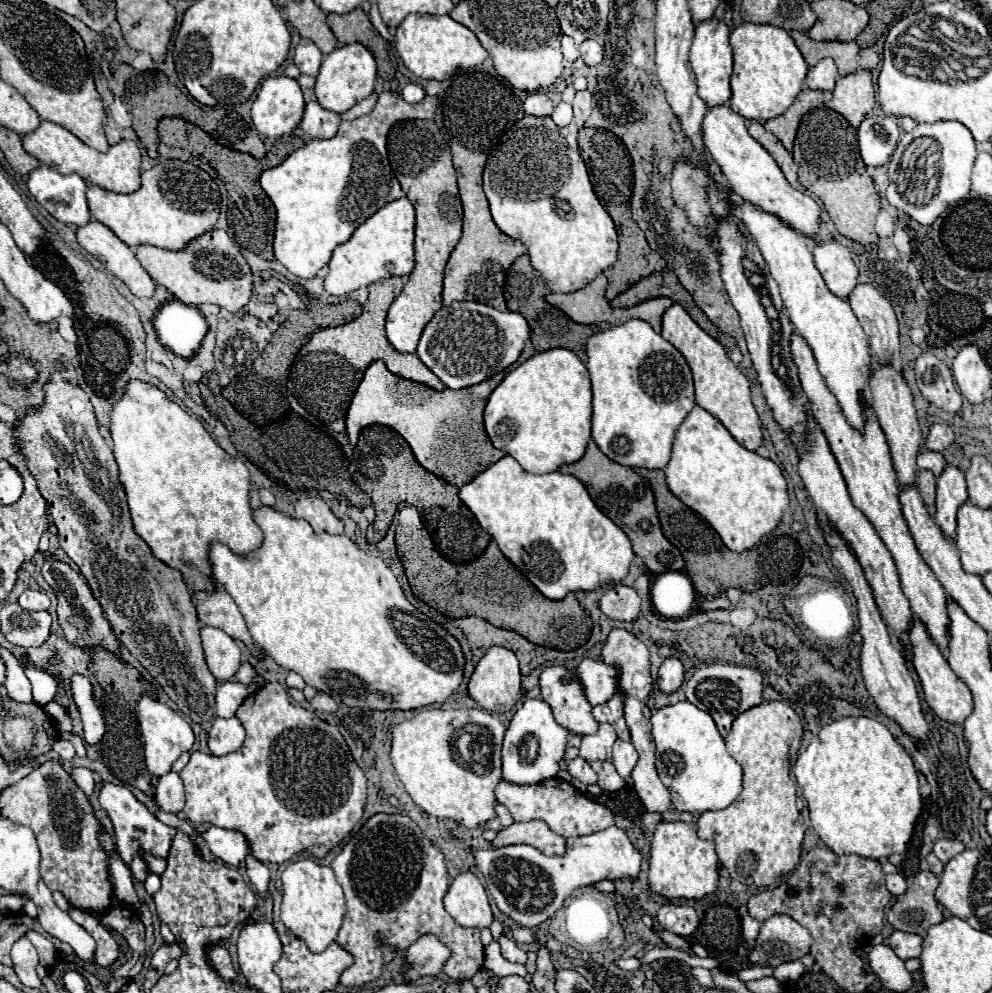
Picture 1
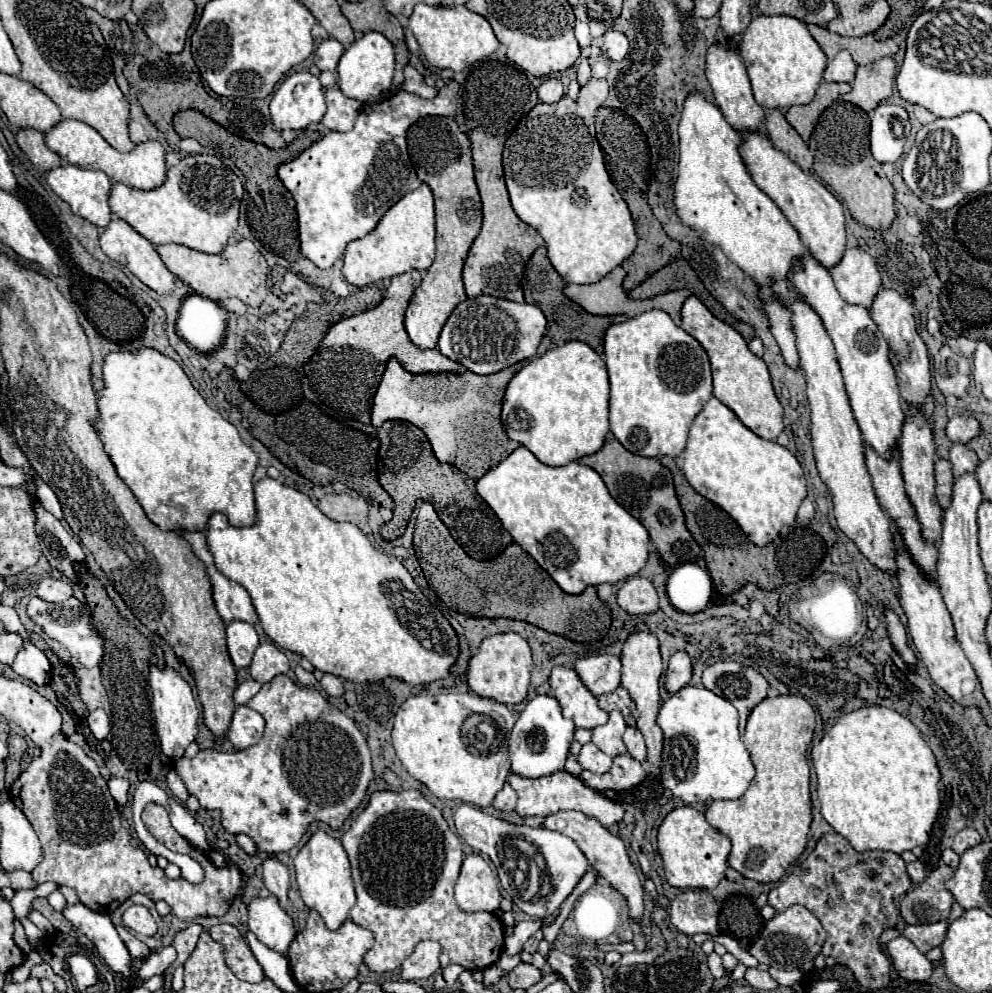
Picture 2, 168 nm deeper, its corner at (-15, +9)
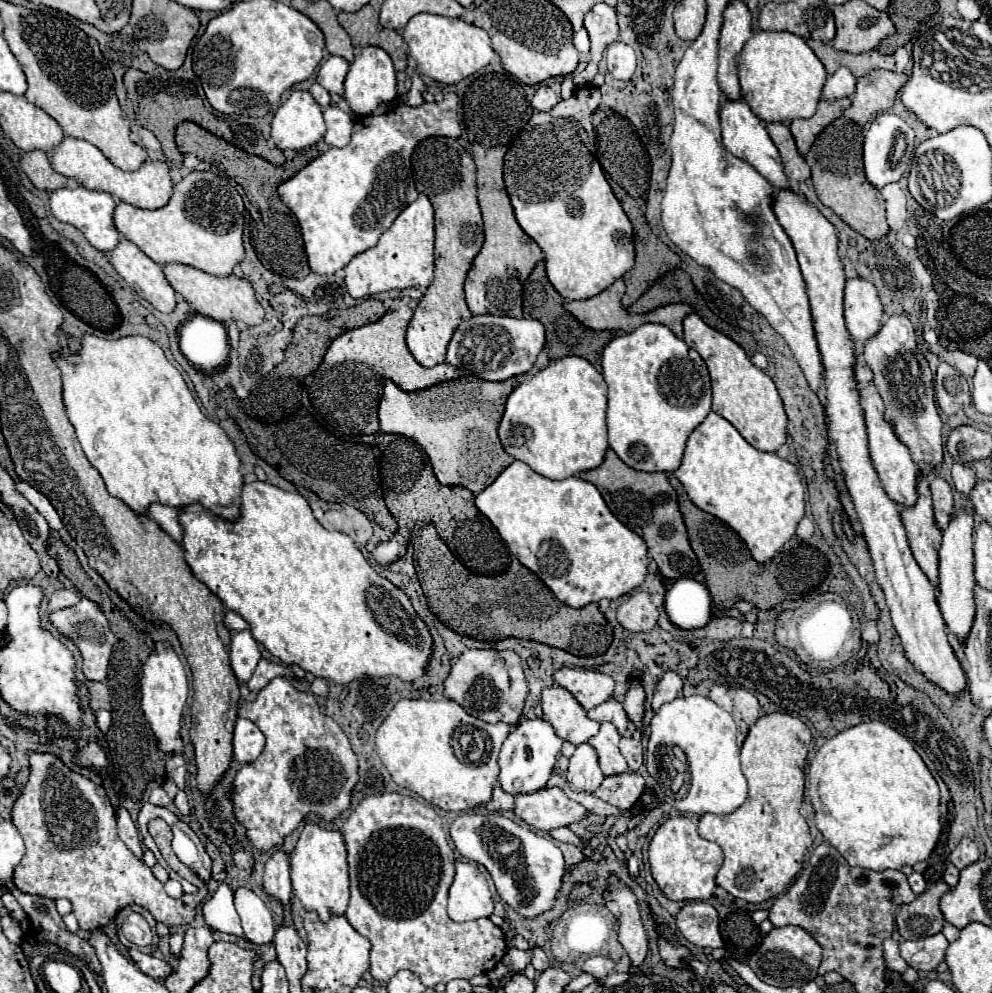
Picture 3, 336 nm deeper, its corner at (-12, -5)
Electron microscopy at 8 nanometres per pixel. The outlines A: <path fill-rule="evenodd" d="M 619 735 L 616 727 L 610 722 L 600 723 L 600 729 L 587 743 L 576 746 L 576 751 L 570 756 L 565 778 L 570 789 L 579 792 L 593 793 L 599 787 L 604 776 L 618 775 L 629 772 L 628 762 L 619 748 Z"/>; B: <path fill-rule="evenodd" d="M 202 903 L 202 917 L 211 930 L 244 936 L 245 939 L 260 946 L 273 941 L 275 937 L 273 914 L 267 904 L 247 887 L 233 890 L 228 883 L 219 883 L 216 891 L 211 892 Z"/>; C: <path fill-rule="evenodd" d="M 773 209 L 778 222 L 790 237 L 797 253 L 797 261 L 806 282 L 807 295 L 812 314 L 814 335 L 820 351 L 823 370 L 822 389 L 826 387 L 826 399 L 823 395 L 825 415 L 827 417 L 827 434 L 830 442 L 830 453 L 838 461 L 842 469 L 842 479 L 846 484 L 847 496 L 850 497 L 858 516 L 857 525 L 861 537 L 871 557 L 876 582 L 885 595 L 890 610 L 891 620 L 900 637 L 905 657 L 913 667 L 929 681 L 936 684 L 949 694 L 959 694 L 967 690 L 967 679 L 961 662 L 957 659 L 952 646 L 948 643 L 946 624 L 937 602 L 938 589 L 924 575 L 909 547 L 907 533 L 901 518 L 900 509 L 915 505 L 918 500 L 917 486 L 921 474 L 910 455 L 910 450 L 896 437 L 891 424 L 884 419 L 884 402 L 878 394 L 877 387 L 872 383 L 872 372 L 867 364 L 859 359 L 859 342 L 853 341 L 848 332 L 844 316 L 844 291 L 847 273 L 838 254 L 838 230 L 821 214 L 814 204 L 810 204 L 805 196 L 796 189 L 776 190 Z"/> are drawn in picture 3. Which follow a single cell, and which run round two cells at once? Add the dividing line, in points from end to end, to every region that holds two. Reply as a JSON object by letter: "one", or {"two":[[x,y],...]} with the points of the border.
{"A":{"two":[[587,743],[595,750],[598,766],[605,775]]},"B":{"two":[[234,890],[232,899],[240,919],[243,935]]},"C":{"two":[[858,358],[853,374],[863,411],[870,460],[883,490],[900,508]]}}

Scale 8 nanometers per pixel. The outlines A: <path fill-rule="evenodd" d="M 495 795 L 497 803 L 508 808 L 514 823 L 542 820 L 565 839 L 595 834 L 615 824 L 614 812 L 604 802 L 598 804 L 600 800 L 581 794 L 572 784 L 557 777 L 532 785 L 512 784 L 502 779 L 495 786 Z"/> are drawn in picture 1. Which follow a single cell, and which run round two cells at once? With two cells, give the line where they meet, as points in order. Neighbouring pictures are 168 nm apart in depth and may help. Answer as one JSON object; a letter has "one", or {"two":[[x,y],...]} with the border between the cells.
{"A":"one"}

